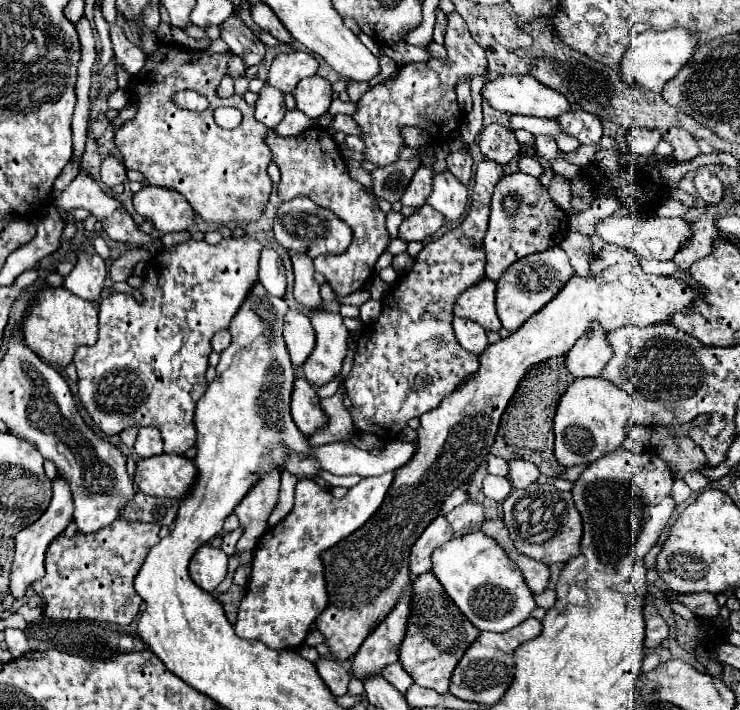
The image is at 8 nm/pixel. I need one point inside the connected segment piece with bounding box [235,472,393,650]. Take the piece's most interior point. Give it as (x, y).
(286, 592)

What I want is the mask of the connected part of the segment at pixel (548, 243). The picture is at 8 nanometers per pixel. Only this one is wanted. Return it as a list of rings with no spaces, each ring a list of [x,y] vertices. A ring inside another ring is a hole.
[[[515,172],[505,176],[493,192],[491,198],[491,216],[489,216],[489,228],[485,232],[485,252],[487,252],[487,278],[491,280],[499,280],[499,276],[503,274],[503,270],[507,266],[511,266],[515,260],[527,256],[527,254],[535,254],[535,252],[543,252],[547,248],[559,246],[561,240],[567,236],[569,232],[569,218],[567,214],[551,200],[547,188],[541,184],[539,178],[525,174],[525,172]],[[507,196],[513,196],[517,202],[517,210],[513,214],[509,214],[505,210],[503,200]]]

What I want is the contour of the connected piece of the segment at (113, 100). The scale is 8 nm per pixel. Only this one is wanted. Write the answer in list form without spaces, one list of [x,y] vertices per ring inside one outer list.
[[[117,88],[113,94],[109,94],[109,98],[107,98],[107,106],[109,108],[115,108],[115,110],[121,110],[125,104],[129,102],[129,94],[127,94],[127,90],[123,90],[123,88]]]

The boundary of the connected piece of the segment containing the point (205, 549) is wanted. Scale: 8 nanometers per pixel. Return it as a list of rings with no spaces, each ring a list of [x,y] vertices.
[[[209,544],[201,546],[189,564],[189,574],[197,586],[205,592],[213,592],[227,574],[229,556],[221,548],[213,548]]]

